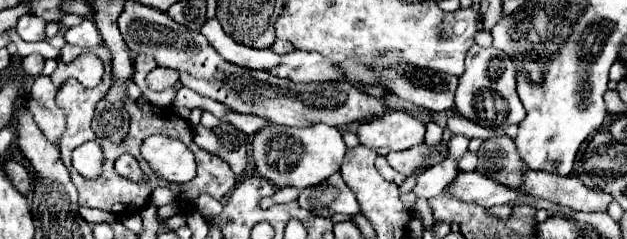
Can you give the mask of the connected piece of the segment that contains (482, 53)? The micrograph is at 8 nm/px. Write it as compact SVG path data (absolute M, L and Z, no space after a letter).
M470 47L466 57L466 71L460 77L456 97L456 111L492 131L504 131L504 127L520 123L526 117L524 105L516 93L516 65L508 53L500 53L494 47Z

